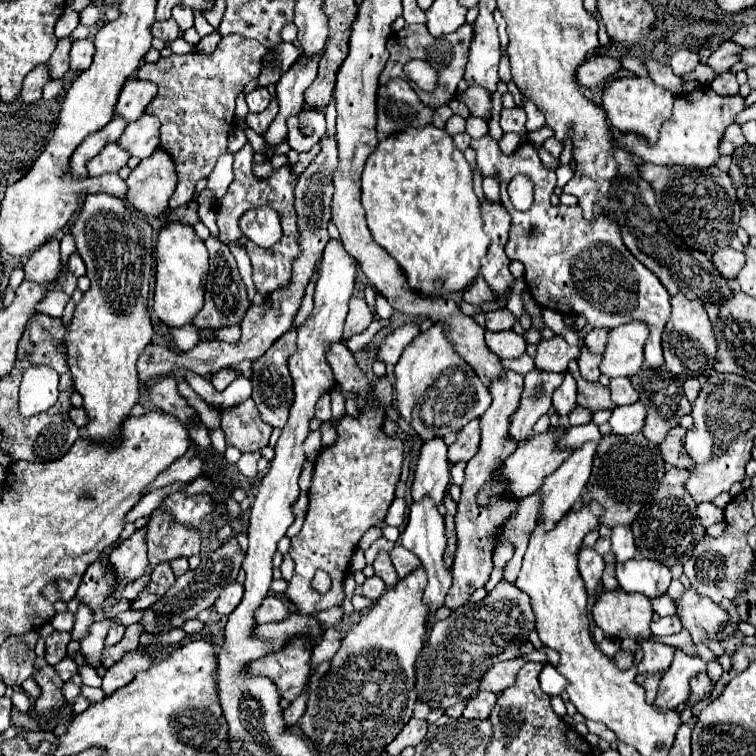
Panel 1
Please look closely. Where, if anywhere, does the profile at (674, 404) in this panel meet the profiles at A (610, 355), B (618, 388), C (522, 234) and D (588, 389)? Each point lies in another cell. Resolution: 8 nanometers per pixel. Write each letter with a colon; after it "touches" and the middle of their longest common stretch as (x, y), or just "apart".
A: touches (637, 372)
B: touches (634, 388)
C: touches (652, 367)
D: apart

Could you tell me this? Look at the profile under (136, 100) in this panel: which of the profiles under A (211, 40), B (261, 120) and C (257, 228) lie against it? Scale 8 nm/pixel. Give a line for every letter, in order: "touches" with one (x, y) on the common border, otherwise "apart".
A: apart
B: apart
C: apart

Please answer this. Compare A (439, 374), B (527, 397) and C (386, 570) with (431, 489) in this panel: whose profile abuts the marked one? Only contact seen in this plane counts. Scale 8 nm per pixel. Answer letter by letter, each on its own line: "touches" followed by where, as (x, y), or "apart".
A: touches (433, 438)
B: apart
C: apart

